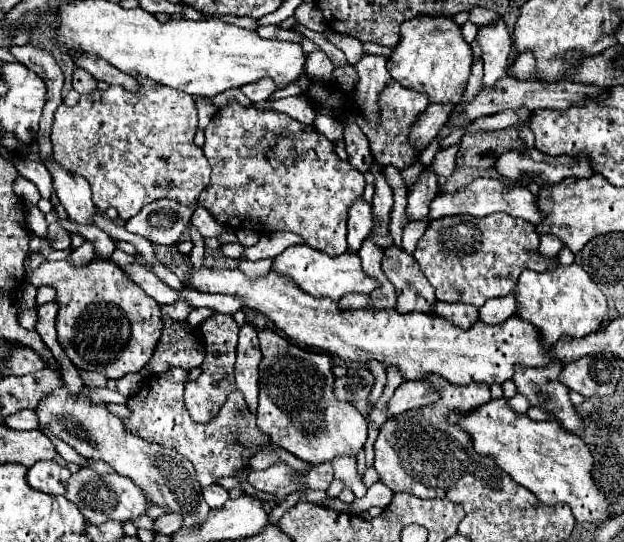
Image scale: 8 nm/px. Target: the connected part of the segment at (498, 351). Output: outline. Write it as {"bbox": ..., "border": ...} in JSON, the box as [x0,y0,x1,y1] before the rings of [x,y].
{"bbox":[191,269,549,385],"border":[[[201,269],[193,271],[191,287],[203,293],[237,295],[243,299],[245,307],[267,315],[293,343],[317,347],[349,361],[367,363],[377,359],[385,367],[395,365],[407,381],[435,373],[455,385],[467,385],[471,381],[493,385],[511,379],[517,363],[545,365],[545,361],[549,361],[549,357],[541,353],[537,327],[521,321],[519,317],[509,317],[501,325],[477,321],[471,329],[461,329],[447,319],[419,311],[405,315],[395,309],[343,311],[335,301],[329,301],[327,297],[311,297],[303,293],[289,277],[281,277],[273,271],[265,277],[249,281],[239,269]]]}

